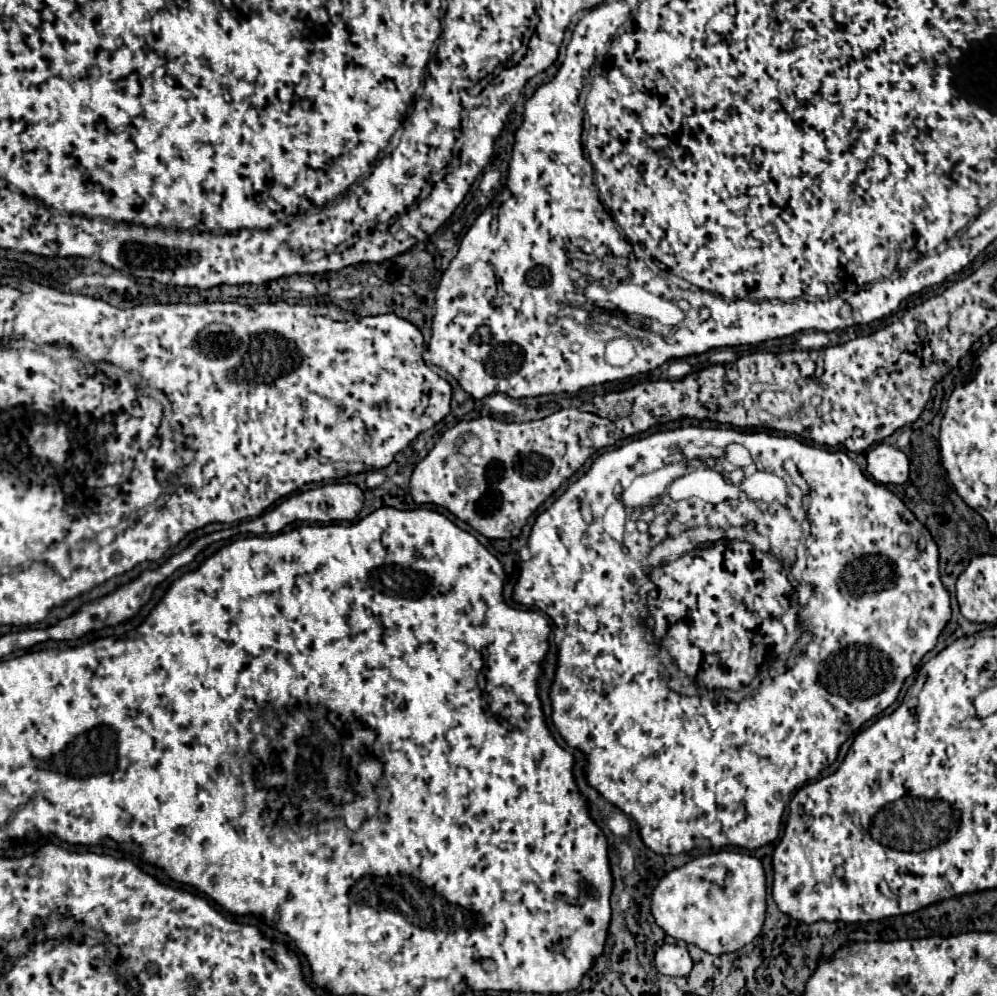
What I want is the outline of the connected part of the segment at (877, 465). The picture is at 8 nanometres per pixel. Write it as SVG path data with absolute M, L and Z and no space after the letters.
M876 445L866 455L866 471L880 485L900 485L908 479L908 457L892 445Z

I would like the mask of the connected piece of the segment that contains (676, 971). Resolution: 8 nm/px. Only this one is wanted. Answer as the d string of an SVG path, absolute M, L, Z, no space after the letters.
M662 945L654 957L656 971L670 977L684 977L692 969L692 959L686 949L678 945Z

